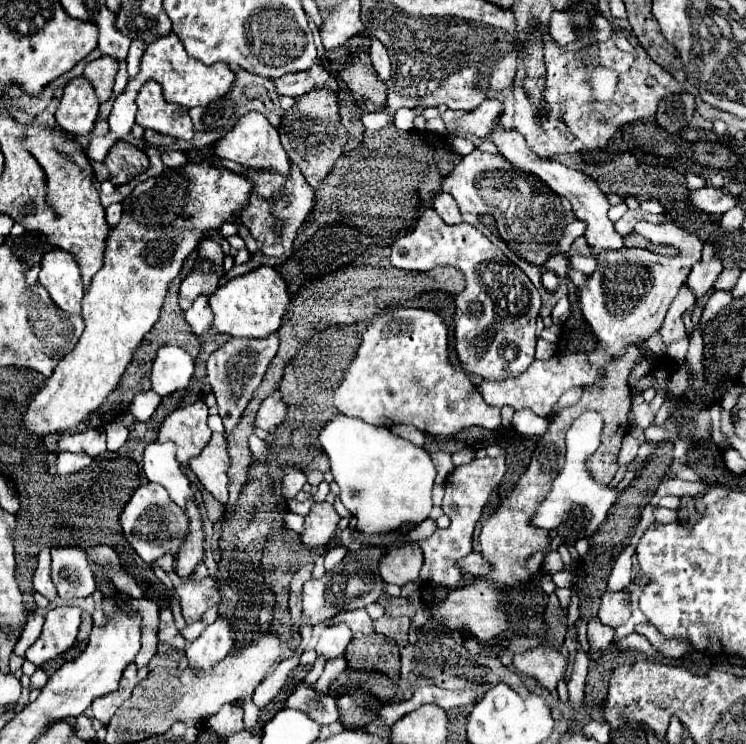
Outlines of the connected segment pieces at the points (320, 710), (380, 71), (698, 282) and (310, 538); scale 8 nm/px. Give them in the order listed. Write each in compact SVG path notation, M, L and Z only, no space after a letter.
M306 682L296 686L292 696L286 700L286 708L302 710L302 712L310 714L310 718L314 718L318 724L330 724L340 718L338 706L336 706L336 696L332 696L328 692L326 694L318 692L314 688L314 684L306 684Z
M372 38L372 46L370 46L370 60L372 60L372 66L376 70L376 74L386 80L390 76L390 58L388 58L388 52L386 48L382 46L380 40Z
M718 256L712 258L712 260L708 260L708 262L704 262L704 260L702 262L696 262L692 266L690 276L686 278L686 284L694 290L694 294L698 298L702 298L714 286L714 282L720 276L722 268L724 266L722 266L722 260Z
M318 502L312 506L312 510L306 516L306 528L300 534L300 540L310 548L324 546L334 536L338 522L340 516L336 514L334 506L328 502Z

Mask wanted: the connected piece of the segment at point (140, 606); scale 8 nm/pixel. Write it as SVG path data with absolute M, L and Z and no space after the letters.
M150 598L130 600L130 608L142 616L142 650L136 656L136 666L144 668L158 652L158 606Z

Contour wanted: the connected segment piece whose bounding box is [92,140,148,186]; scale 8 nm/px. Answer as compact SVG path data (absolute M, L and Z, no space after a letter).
M120 140L110 148L104 162L102 164L92 162L92 168L96 170L96 176L98 174L102 178L106 176L110 182L118 186L142 174L148 168L148 156L142 150L138 150L134 144Z

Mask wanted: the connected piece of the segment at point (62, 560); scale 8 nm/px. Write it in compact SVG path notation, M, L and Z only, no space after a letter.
M74 546L52 550L52 582L58 588L58 596L64 600L90 596L96 582L86 552Z

